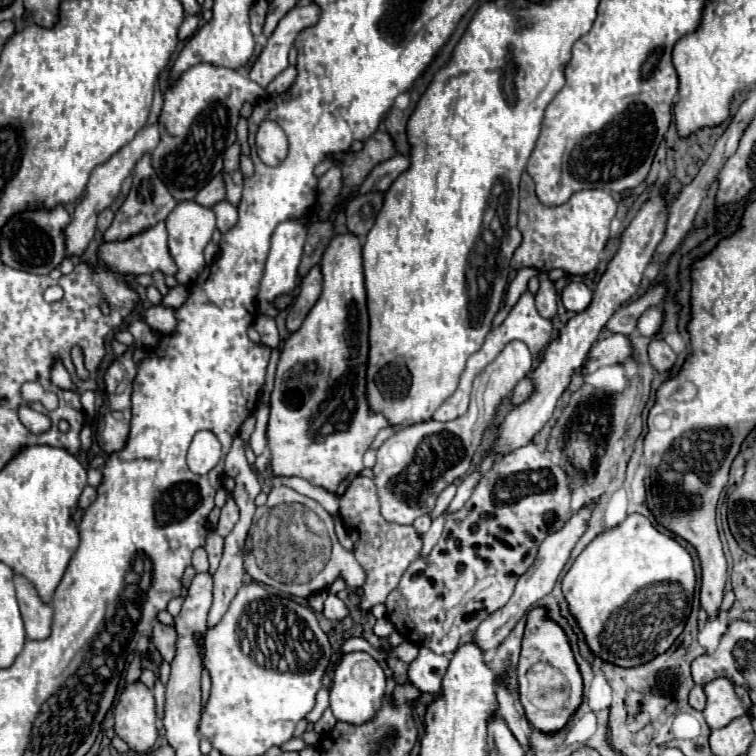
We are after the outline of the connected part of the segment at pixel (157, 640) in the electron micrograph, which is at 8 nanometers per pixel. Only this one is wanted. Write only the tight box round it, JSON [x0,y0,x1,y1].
[151,620,175,662]

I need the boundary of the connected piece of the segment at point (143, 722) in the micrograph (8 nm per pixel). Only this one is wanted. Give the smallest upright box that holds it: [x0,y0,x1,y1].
[115,684,157,754]

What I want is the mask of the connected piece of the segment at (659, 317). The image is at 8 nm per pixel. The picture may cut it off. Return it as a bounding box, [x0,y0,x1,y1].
[637,306,663,336]

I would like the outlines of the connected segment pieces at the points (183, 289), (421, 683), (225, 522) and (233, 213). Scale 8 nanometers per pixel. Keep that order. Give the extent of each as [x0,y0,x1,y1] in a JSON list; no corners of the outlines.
[[161,284,189,308],[409,646,449,694],[217,498,239,536],[213,200,237,232]]

